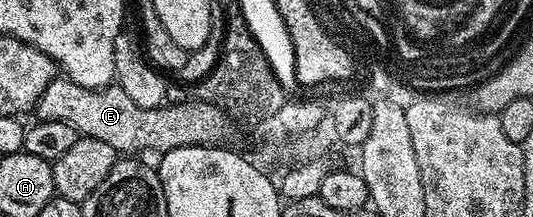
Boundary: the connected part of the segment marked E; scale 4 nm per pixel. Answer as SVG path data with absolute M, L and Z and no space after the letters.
M65 76L54 78L38 97L36 114L43 122L66 122L79 135L104 140L122 156L134 156L137 150L165 152L181 146L216 146L225 143L228 119L225 112L207 102L187 100L170 105L163 104L154 110L142 108L123 92L117 84L102 90L80 88Z

